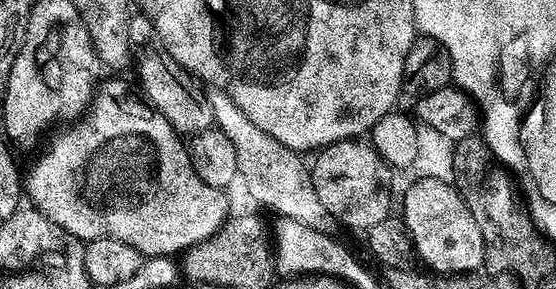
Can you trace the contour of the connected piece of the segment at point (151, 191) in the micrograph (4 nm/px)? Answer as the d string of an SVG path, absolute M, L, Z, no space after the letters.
M104 89L96 92L95 98L91 104L91 110L88 112L89 127L85 127L81 131L81 139L73 139L66 149L65 155L45 155L33 167L33 172L27 175L27 195L31 198L32 206L41 211L50 219L55 221L55 225L59 225L67 233L71 233L76 239L88 241L91 239L114 239L115 241L123 241L126 245L131 245L143 257L150 256L176 256L178 253L184 253L190 247L194 247L196 243L201 243L205 239L210 239L217 230L224 225L226 219L231 214L229 208L229 199L224 190L220 187L212 187L207 185L207 181L203 181L199 177L199 173L195 173L193 162L189 156L189 148L183 142L182 136L174 131L173 127L166 122L165 118L157 111L154 111L148 103L140 98L132 99L129 95L116 95L113 91L104 91Z

